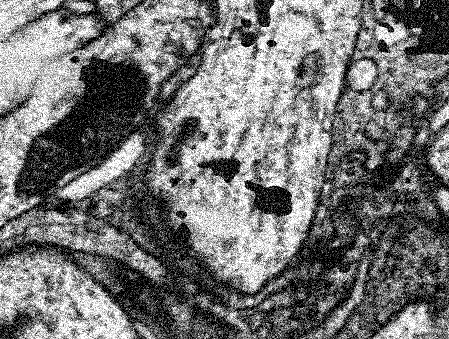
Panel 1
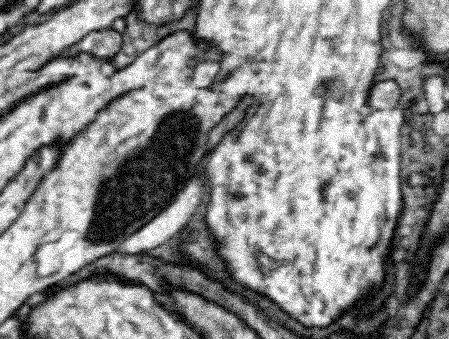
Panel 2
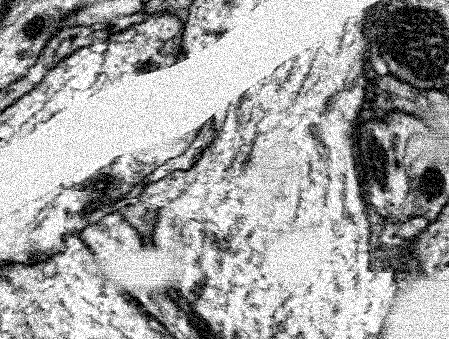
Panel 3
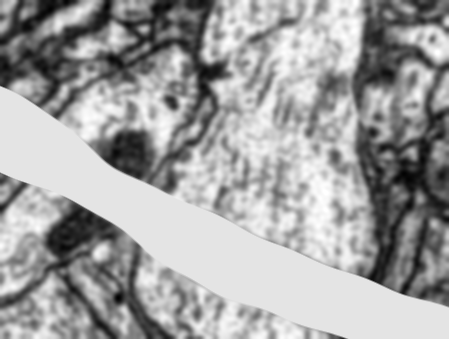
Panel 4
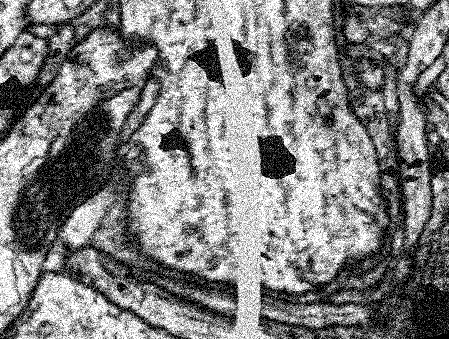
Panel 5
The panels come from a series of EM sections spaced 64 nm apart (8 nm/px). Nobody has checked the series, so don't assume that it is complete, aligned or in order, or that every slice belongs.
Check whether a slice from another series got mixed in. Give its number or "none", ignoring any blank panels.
none

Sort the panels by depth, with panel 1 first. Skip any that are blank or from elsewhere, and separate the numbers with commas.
1, 2, 5, 4, 3

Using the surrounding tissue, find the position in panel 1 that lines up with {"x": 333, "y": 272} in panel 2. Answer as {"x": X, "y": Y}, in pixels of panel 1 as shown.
{"x": 266, "y": 247}

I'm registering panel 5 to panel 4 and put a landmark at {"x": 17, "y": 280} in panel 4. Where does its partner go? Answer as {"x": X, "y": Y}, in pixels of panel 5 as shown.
{"x": 13, "y": 290}

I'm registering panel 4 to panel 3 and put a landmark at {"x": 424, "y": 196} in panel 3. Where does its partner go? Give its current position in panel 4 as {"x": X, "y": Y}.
{"x": 411, "y": 131}

